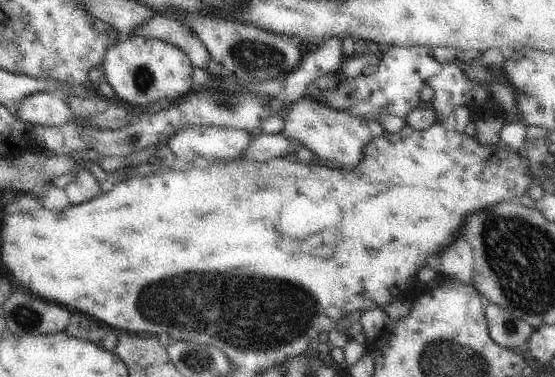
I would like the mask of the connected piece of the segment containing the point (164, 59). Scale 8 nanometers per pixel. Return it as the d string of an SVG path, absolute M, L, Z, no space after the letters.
M134 36L108 49L102 70L122 104L156 108L162 98L178 102L193 89L194 66L188 55L177 46L160 39Z

